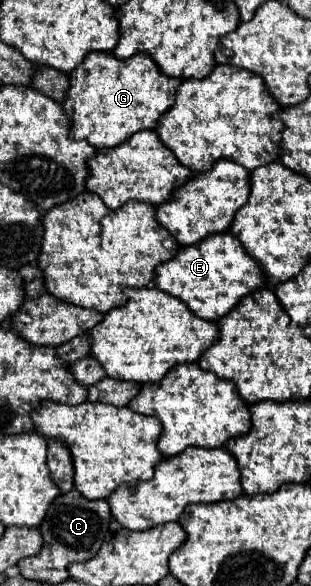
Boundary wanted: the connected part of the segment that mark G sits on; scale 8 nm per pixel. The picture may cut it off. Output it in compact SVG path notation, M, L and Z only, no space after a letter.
M91 52L83 64L69 74L71 88L63 102L63 110L71 118L71 136L87 140L95 148L111 148L129 140L135 132L155 128L163 112L175 102L179 78L169 78L159 72L155 60L147 54L135 54L119 60L115 54Z

